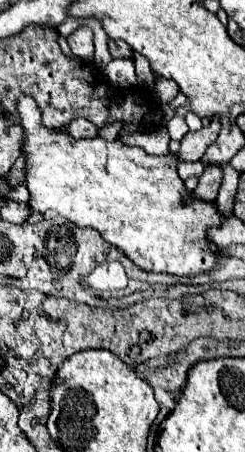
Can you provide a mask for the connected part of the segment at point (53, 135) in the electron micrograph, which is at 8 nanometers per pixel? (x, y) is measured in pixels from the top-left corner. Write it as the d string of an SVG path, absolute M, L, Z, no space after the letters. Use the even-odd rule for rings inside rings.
M28 95L18 97L18 115L20 125L26 131L24 151L28 153L28 171L26 171L26 187L30 191L30 209L36 213L44 213L48 209L58 211L70 223L78 227L96 229L104 241L124 251L142 271L152 273L168 273L178 277L194 277L200 273L210 273L218 261L218 247L210 243L208 229L220 225L224 215L220 213L216 203L206 199L194 199L194 203L184 203L190 191L184 187L184 181L176 173L176 157L182 161L200 161L208 145L218 137L220 129L203 127L198 131L188 131L180 141L178 155L154 157L148 155L142 147L128 147L122 141L106 141L100 137L94 139L74 139L58 129L46 129L40 121L40 109L36 101Z

